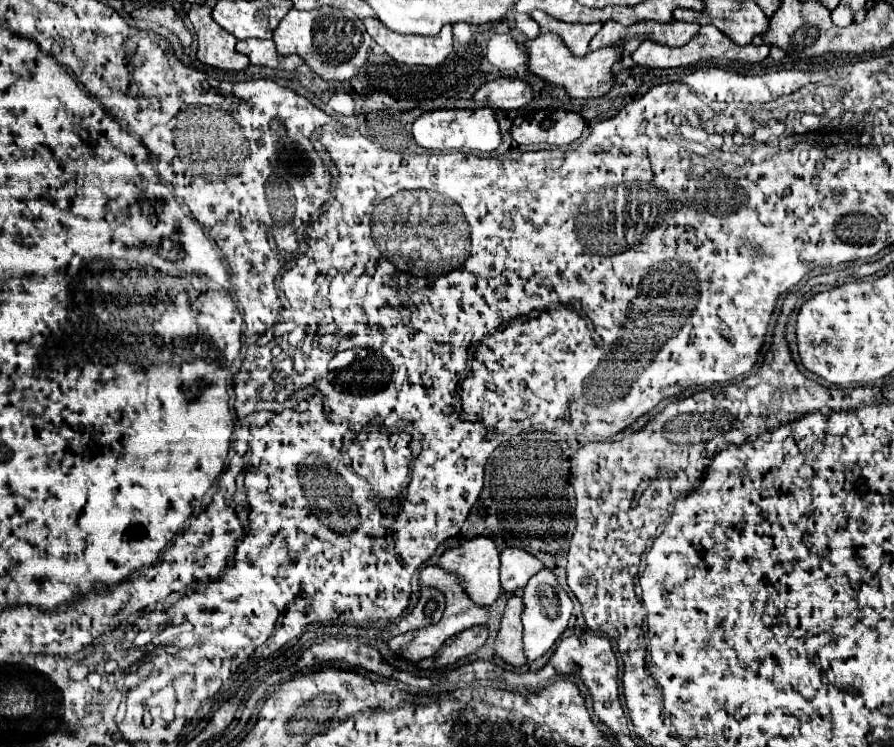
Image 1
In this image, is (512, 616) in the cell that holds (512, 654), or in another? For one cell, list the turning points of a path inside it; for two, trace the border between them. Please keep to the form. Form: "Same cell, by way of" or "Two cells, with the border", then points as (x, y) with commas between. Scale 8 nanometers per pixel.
Same cell, by way of (507, 635)

